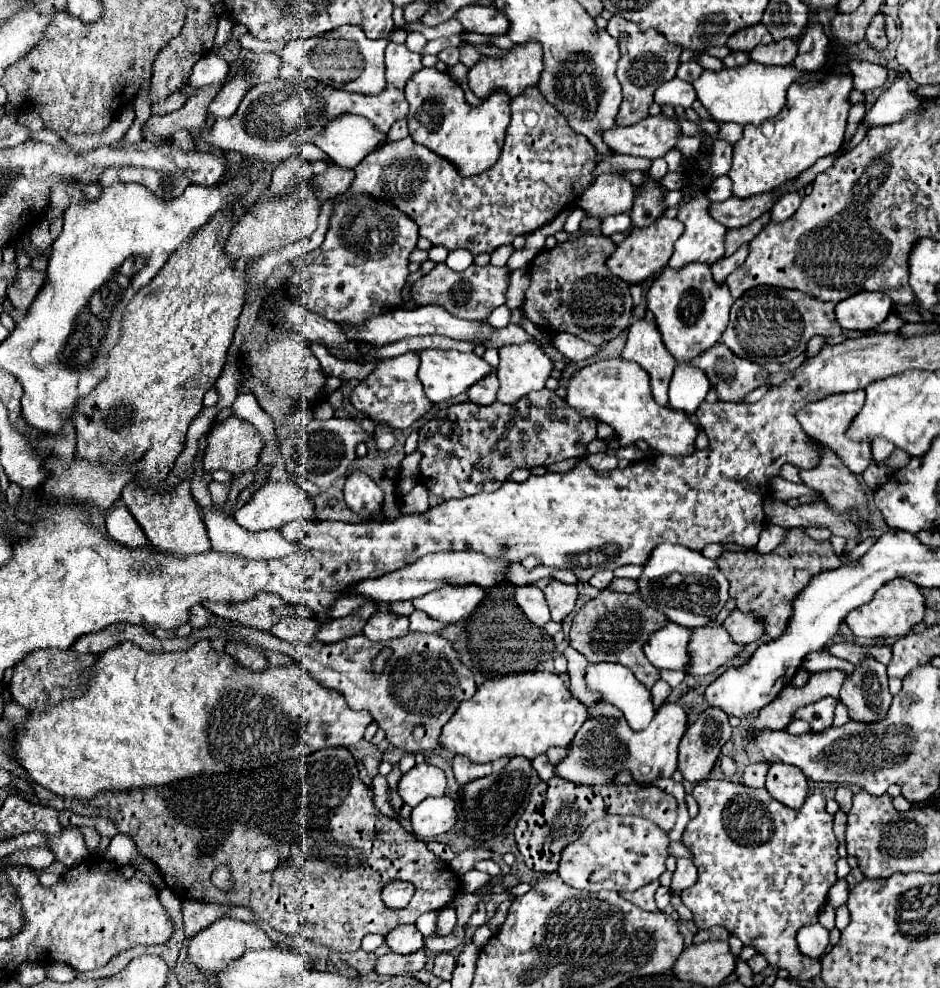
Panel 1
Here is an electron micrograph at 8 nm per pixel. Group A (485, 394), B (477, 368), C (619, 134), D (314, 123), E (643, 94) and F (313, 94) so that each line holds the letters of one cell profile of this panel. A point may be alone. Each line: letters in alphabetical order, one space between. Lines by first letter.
A
B
C
D F
E

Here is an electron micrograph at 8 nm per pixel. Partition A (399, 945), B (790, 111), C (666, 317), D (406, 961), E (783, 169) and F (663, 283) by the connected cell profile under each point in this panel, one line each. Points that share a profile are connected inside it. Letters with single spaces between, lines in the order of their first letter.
A
B E
C F
D

